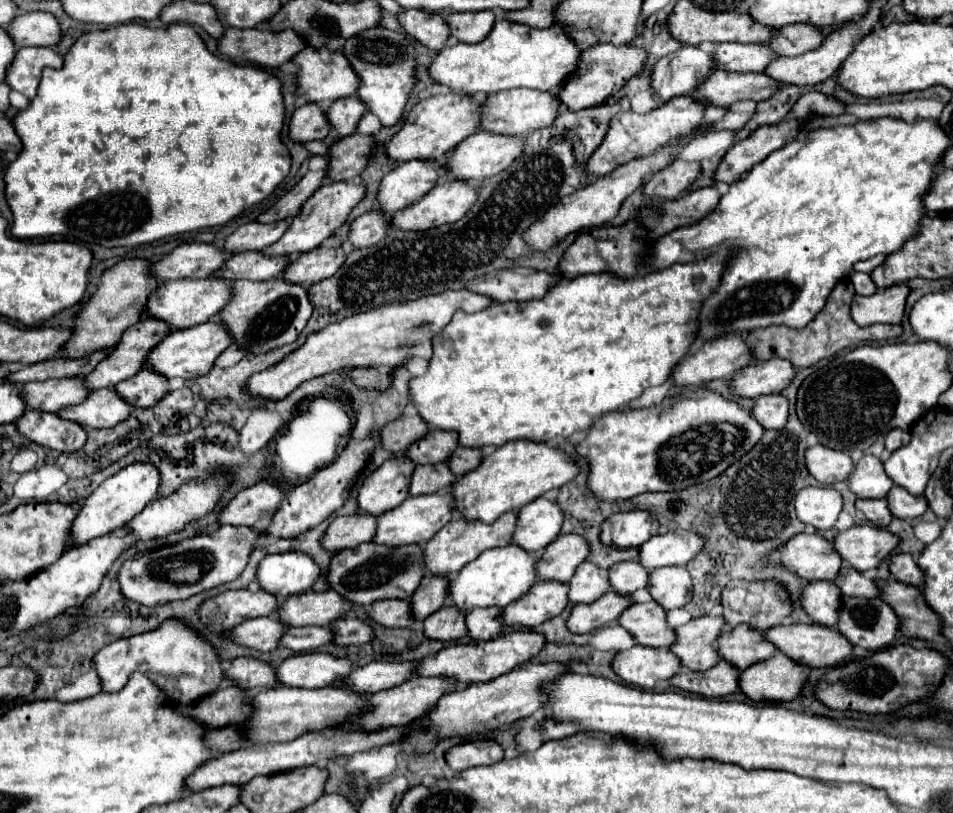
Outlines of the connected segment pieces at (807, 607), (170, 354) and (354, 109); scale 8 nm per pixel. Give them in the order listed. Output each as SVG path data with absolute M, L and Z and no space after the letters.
M812 580L800 594L802 610L820 626L836 626L840 610L840 590L832 582Z
M204 322L192 328L172 330L172 336L168 336L164 342L160 342L148 356L148 366L152 370L164 374L166 378L192 378L200 374L208 374L214 368L216 358L234 342L232 332L222 322Z
M350 96L350 98L334 100L332 106L326 110L326 116L334 126L334 130L338 132L338 136L348 136L354 134L358 122L366 112L368 108L364 106L364 102L360 102L358 96Z

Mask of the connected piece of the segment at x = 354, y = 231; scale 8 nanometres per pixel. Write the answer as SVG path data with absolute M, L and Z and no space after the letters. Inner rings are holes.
M374 208L362 214L350 224L350 236L348 236L350 244L362 248L362 246L372 246L380 242L386 236L386 232L392 228L388 220L390 218L380 208Z

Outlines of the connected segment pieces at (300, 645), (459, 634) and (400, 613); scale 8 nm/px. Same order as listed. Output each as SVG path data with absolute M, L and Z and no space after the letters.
M308 626L308 628L288 628L278 646L280 648L290 648L294 652L308 652L308 650L316 650L322 644L332 640L332 632L330 628L322 628L322 626Z
M440 608L422 622L422 628L424 636L430 640L460 640L466 636L464 612L456 612L456 608Z
M378 600L372 604L368 618L384 628L408 628L414 624L408 600Z

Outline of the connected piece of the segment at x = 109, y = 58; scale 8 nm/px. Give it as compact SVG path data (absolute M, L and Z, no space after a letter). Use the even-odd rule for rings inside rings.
M120 24L108 30L96 30L82 34L70 52L64 56L64 66L60 70L44 68L40 88L36 98L30 102L28 110L22 110L14 116L14 128L22 138L24 150L6 170L6 198L14 214L12 234L16 238L36 238L36 236L66 236L80 240L84 244L102 244L108 248L114 246L138 246L166 236L176 236L184 232L196 232L227 224L248 206L268 198L276 186L290 174L292 154L282 142L284 128L284 98L282 82L274 74L258 66L238 66L230 60L218 58L208 52L204 40L192 26L170 24L162 28L148 28L144 24Z

